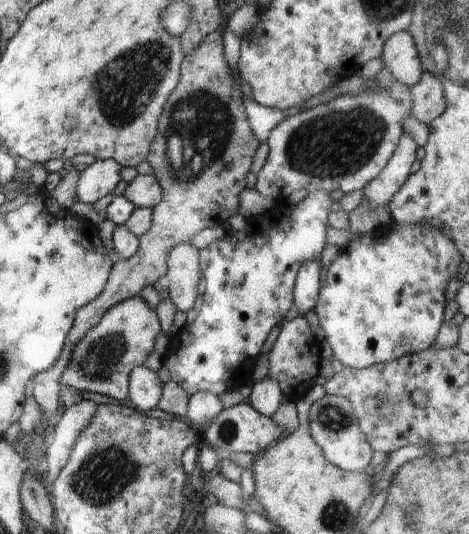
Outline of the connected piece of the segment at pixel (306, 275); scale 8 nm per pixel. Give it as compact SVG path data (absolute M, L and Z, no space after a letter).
M319 260L304 261L294 281L294 305L299 316L313 310L321 287L321 263Z

